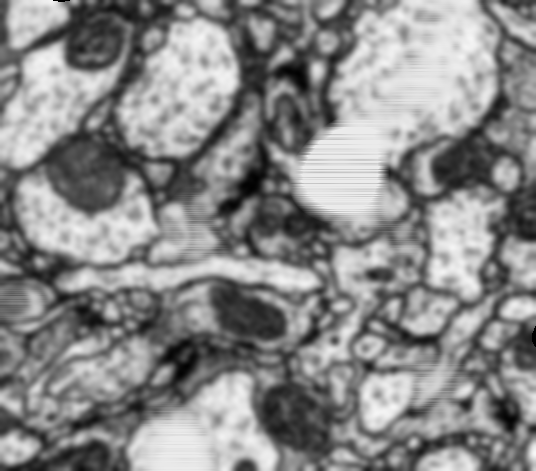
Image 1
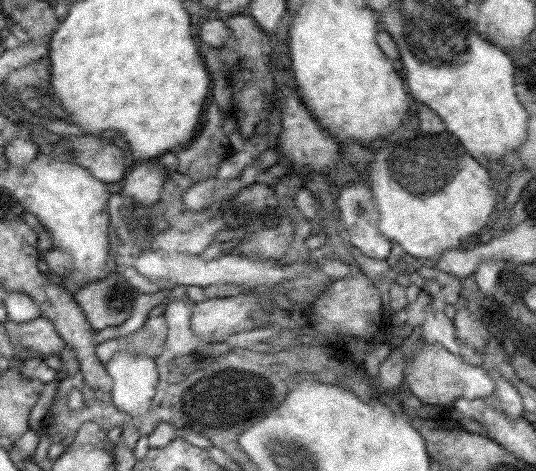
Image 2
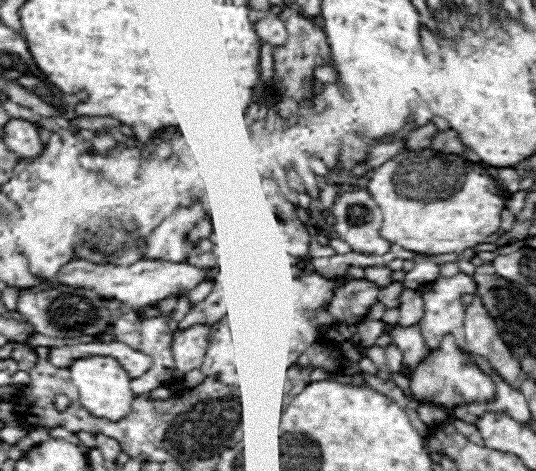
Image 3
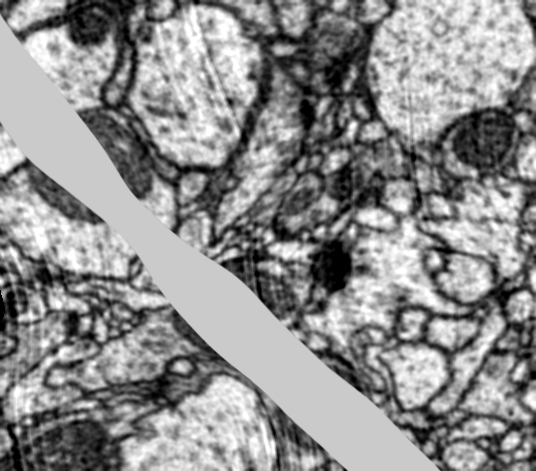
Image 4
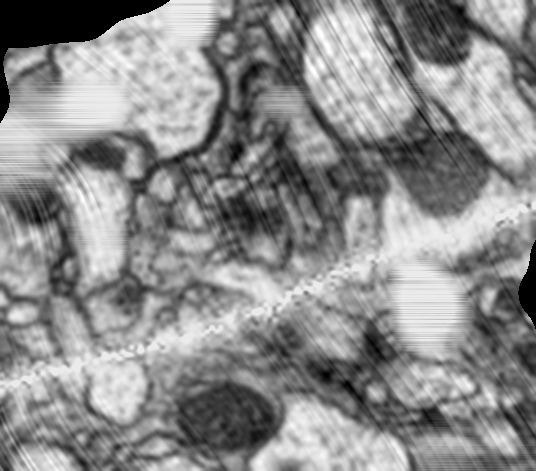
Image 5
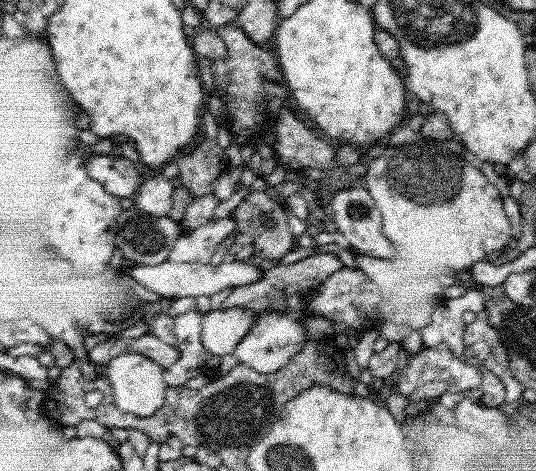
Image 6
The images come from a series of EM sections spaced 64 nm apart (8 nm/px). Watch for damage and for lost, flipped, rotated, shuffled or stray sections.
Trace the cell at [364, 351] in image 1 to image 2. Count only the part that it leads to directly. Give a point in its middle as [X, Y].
[155, 325]

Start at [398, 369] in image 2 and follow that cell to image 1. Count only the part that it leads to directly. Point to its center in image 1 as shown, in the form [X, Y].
[163, 377]

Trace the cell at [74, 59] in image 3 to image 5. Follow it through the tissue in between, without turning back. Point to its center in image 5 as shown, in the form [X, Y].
[130, 78]

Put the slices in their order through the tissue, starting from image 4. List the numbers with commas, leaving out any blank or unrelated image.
4, 1, 5, 2, 6, 3

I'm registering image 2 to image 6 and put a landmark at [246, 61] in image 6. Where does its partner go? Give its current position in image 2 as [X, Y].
[255, 48]

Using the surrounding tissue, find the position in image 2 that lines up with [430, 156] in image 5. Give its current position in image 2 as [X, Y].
[417, 152]

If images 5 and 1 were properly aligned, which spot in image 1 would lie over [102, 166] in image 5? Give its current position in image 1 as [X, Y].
[456, 181]

